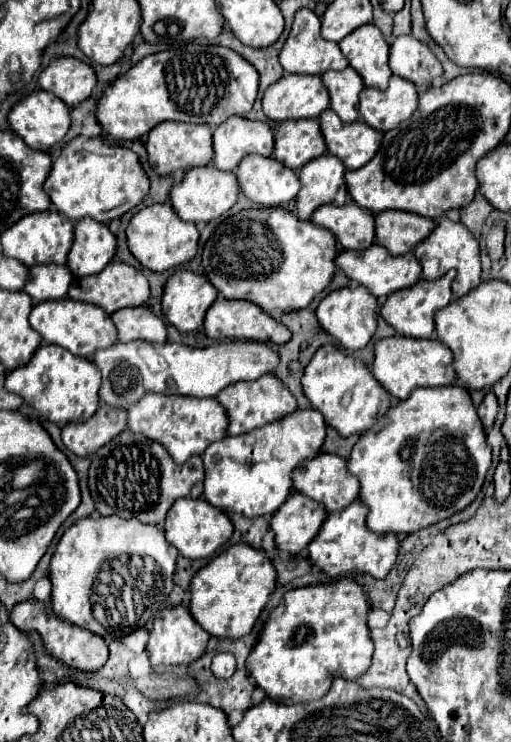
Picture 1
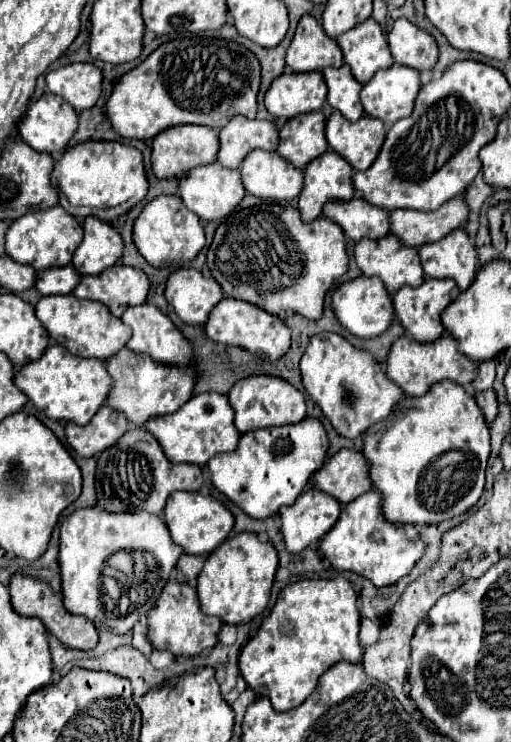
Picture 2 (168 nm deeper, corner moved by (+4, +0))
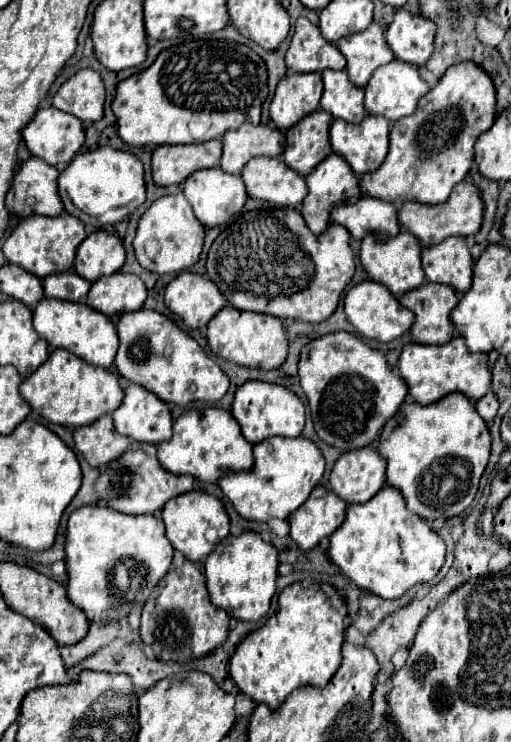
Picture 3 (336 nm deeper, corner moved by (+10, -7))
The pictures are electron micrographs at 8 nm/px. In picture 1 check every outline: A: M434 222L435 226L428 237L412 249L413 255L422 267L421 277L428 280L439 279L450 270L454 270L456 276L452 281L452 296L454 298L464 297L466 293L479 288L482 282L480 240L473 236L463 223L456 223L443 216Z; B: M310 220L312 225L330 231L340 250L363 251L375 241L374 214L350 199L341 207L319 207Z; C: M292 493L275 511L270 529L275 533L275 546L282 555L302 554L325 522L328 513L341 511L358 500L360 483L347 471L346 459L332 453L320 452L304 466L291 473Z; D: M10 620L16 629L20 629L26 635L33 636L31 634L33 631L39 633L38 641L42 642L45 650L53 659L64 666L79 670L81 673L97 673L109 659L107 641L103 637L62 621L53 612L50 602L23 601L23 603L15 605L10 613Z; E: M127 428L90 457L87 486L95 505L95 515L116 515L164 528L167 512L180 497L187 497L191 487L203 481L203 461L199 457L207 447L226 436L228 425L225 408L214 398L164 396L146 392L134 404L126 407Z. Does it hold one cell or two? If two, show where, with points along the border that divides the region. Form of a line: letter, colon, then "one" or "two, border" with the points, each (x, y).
A: one
B: one
C: two, border (293, 491), (305, 494), (312, 500), (315, 500), (327, 514)
D: one
E: two, border (126, 429), (156, 440), (176, 462), (182, 463), (189, 456), (199, 455)

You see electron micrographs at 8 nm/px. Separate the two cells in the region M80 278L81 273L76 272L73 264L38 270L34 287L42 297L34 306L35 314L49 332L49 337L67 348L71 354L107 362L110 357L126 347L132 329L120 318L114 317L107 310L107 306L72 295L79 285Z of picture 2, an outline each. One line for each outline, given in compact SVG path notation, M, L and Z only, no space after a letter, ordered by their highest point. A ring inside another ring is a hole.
M73 264L51 267L38 270L34 287L41 296L66 296L74 293L80 278L81 273L76 272Z
M76 295L42 296L35 305L35 314L49 337L67 348L73 355L84 358L100 359L107 362L119 350L126 347L132 329L120 318L114 317L107 306L97 301L79 299Z

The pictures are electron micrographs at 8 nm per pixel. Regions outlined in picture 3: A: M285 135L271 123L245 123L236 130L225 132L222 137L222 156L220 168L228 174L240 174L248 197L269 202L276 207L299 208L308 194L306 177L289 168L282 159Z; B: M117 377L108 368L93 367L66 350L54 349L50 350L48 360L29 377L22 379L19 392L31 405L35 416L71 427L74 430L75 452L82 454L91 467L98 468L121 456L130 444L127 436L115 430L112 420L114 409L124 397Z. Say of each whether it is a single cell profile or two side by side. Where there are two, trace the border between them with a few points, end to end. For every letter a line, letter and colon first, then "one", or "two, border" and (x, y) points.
A: two, border (281, 157), (255, 155), (242, 168), (240, 174)
B: two, border (111, 415), (105, 413), (91, 423), (80, 425), (73, 429)

